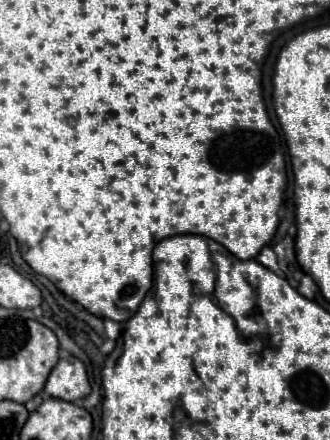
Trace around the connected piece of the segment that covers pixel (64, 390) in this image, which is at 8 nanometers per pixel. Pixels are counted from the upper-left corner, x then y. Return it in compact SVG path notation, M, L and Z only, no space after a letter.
M76 356L60 358L54 370L50 372L44 388L52 398L66 402L76 402L90 394L90 382L86 366Z

